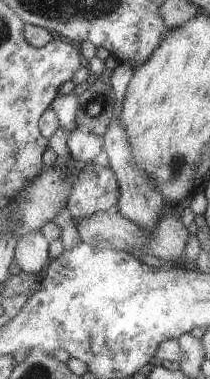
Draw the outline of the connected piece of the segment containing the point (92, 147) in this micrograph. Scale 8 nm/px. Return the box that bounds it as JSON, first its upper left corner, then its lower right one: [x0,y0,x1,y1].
[66,127,104,164]

